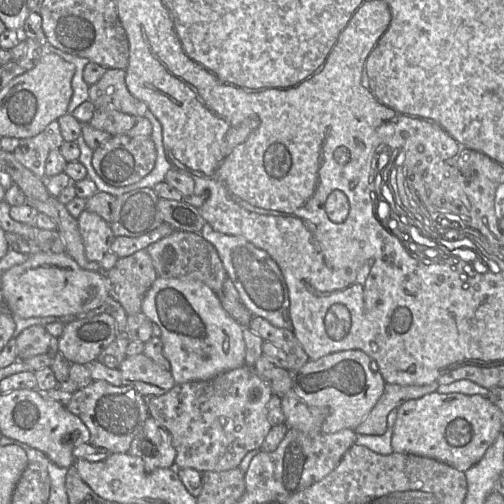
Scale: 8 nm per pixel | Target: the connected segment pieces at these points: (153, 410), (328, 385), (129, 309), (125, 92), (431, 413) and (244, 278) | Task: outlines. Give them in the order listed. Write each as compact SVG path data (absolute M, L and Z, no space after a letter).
M244 364L208 380L175 384L163 395L145 398L149 415L170 435L176 450L175 468L193 468L204 472L235 469L248 452L260 449L272 427L267 418L267 404L272 394L254 368Z
M343 350L338 352L333 352L327 354L319 359L309 359L297 372L292 372L292 389L298 395L298 397L308 406L308 407L317 407L317 408L328 408L329 414L325 418L321 432L322 433L335 433L342 429L355 430L355 428L367 417L372 408L375 406L380 396L383 393L384 386L386 382L384 381L376 363L362 350Z
M146 249L119 258L106 274L109 296L118 301L128 315L141 311L143 298L158 277Z
M107 69L102 78L89 87L89 101L96 109L113 109L133 116L145 116L148 106L130 93L125 78L124 69Z
M433 392L397 408L391 446L393 452L429 457L465 472L479 462L501 431L502 413L487 397Z
M207 222L200 234L216 248L228 277L251 314L265 318L276 327L292 330L288 287L279 266L270 255L243 236L215 231Z

